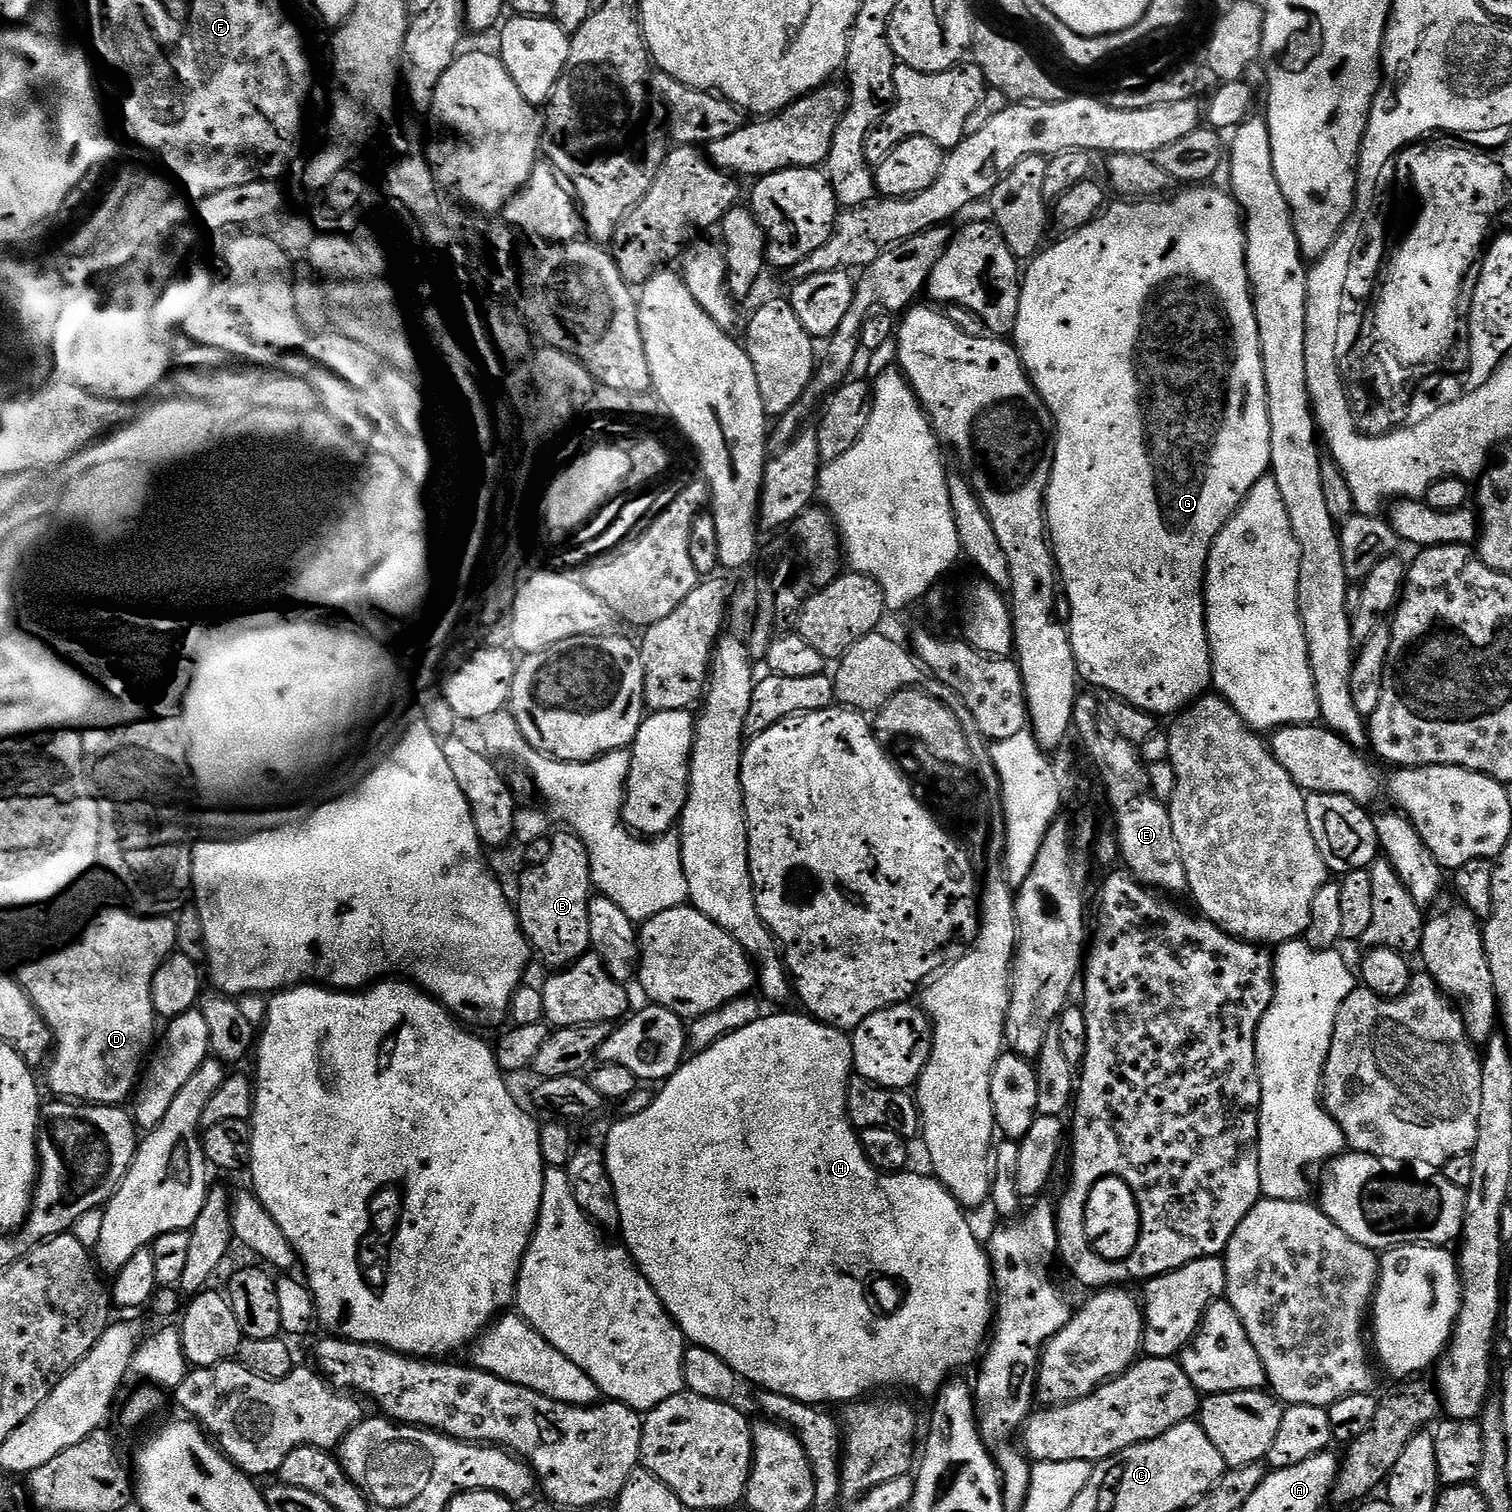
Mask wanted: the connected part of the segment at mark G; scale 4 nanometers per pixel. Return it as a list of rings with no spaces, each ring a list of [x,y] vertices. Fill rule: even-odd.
[[[1192,186],[1188,192],[1180,192],[1173,200],[1160,200],[1164,198],[1140,198],[1135,202],[1120,202],[1124,204],[1107,205],[1106,211],[1097,216],[1091,224],[1078,231],[1065,235],[1065,240],[1057,242],[1053,248],[1045,247],[1027,265],[1022,276],[1022,289],[1020,292],[1020,310],[1016,330],[1014,333],[1014,347],[1024,361],[1032,384],[1039,390],[1052,416],[1056,419],[1056,462],[1052,468],[1052,481],[1049,484],[1046,497],[1046,519],[1050,533],[1052,554],[1056,557],[1056,567],[1059,579],[1062,581],[1062,592],[1068,595],[1068,608],[1072,611],[1072,621],[1067,621],[1068,637],[1072,643],[1072,653],[1076,659],[1076,670],[1081,681],[1089,680],[1096,688],[1105,688],[1108,694],[1138,706],[1142,710],[1151,712],[1157,717],[1171,717],[1181,710],[1189,707],[1209,691],[1212,684],[1212,651],[1208,645],[1208,624],[1204,620],[1204,578],[1208,570],[1208,557],[1212,550],[1212,543],[1218,534],[1228,525],[1228,519],[1239,510],[1240,503],[1247,498],[1250,490],[1262,479],[1269,475],[1272,467],[1270,430],[1270,410],[1268,409],[1268,394],[1266,390],[1266,374],[1262,350],[1260,349],[1260,334],[1258,318],[1256,317],[1256,303],[1252,300],[1252,282],[1248,272],[1248,238],[1242,219],[1240,207],[1227,191],[1219,192],[1212,186]]]

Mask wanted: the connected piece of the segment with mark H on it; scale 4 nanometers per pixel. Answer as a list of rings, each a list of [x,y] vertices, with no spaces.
[[[784,1012],[781,1016],[765,1014],[758,1022],[737,1032],[731,1032],[729,1036],[723,1036],[718,1042],[714,1042],[714,1046],[710,1046],[704,1052],[696,1052],[693,1060],[692,1057],[685,1059],[684,1063],[680,1065],[680,1069],[668,1080],[663,1081],[661,1088],[664,1089],[659,1089],[655,1093],[652,1106],[646,1107],[646,1110],[640,1114],[624,1116],[620,1118],[620,1121],[617,1119],[613,1123],[607,1137],[606,1159],[608,1173],[616,1187],[616,1196],[620,1199],[619,1227],[624,1228],[623,1243],[628,1249],[628,1255],[635,1260],[639,1275],[648,1280],[650,1286],[654,1286],[662,1306],[671,1314],[674,1323],[684,1333],[685,1341],[689,1345],[705,1348],[718,1354],[718,1358],[722,1358],[722,1362],[726,1362],[726,1366],[734,1369],[741,1381],[749,1380],[750,1383],[757,1384],[755,1386],[757,1389],[789,1396],[791,1400],[801,1400],[804,1404],[813,1406],[832,1406],[828,1404],[836,1404],[839,1400],[852,1402],[857,1398],[867,1397],[864,1396],[867,1392],[872,1392],[875,1388],[884,1388],[887,1384],[905,1384],[908,1388],[917,1388],[924,1396],[935,1397],[940,1389],[949,1383],[951,1376],[948,1375],[955,1368],[960,1368],[963,1364],[974,1363],[975,1365],[977,1363],[994,1324],[994,1281],[985,1245],[972,1233],[972,1224],[964,1217],[965,1209],[939,1180],[931,1175],[928,1175],[929,1177],[919,1176],[918,1173],[912,1172],[913,1170],[881,1174],[868,1161],[868,1155],[860,1145],[860,1132],[848,1118],[848,1081],[854,1075],[852,1041],[841,1029],[822,1024],[811,1015],[803,1015],[795,1016],[792,1012]]]

